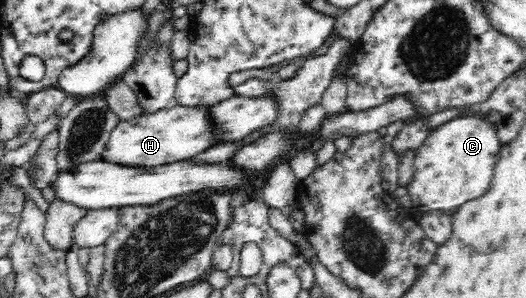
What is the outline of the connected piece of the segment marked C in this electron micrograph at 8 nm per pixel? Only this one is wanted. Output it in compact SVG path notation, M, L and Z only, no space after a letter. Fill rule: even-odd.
M472 109L468 114L440 124L415 150L414 172L406 186L413 206L421 212L457 212L457 208L490 187L503 143L495 134L495 127Z

